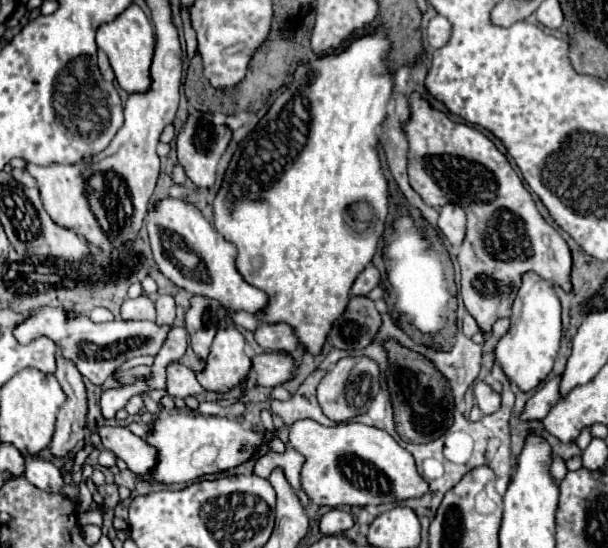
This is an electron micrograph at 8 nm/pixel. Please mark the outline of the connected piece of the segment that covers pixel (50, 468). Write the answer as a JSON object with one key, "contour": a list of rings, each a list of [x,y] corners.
{"contour":[[[26,456],[24,458],[24,478],[34,484],[40,490],[46,492],[60,492],[64,486],[60,468],[56,468],[50,460],[38,458],[38,456]]]}

